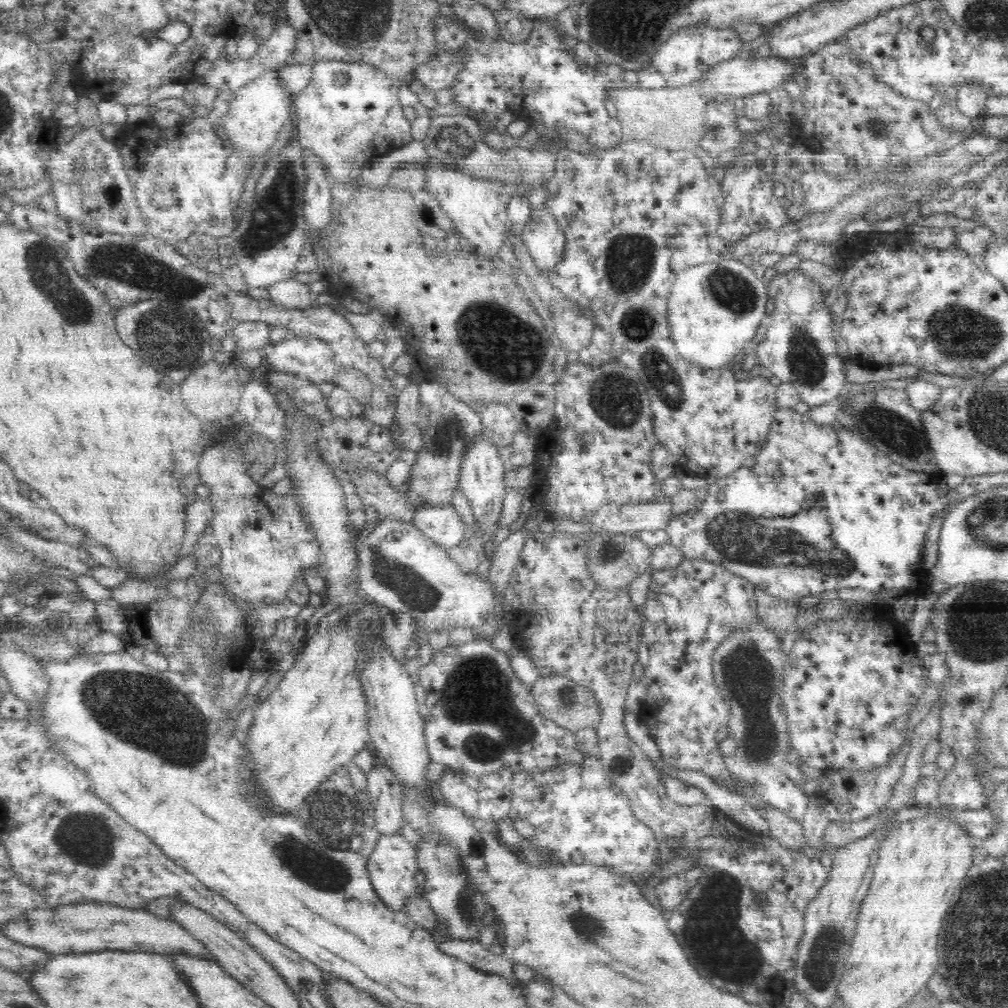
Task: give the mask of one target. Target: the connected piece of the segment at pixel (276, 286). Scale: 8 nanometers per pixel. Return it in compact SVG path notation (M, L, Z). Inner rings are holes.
M294 278L274 283L267 291L271 301L288 309L308 309L319 303L312 299L308 285Z

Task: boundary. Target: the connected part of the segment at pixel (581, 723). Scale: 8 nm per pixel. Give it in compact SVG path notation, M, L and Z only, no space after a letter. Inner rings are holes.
M560 675L541 677L530 689L540 714L553 720L562 728L575 733L584 727L596 730L600 724L601 709L595 699L595 694L586 687L573 682L570 678Z

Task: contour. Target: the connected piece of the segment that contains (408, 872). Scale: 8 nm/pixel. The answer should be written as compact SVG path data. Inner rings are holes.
M381 835L367 859L367 872L379 900L395 912L404 913L408 900L422 896L422 886L417 884L421 880L417 853L402 835Z

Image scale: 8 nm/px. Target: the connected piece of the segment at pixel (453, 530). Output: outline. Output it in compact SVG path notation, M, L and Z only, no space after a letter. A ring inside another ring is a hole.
M452 504L419 505L414 512L415 526L436 545L450 548L468 540L469 532Z

